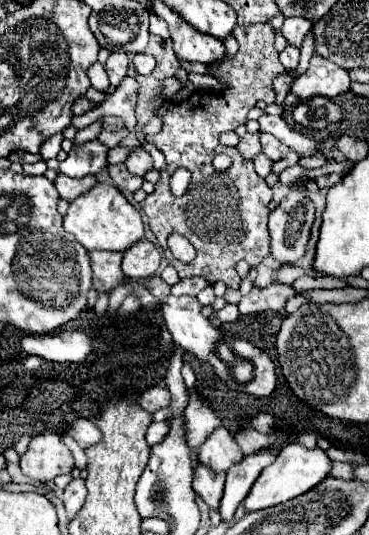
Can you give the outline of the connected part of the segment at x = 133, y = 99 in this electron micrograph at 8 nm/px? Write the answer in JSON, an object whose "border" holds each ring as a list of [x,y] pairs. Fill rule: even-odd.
{"border":[[[127,77],[117,89],[115,93],[109,95],[109,99],[105,103],[101,103],[99,107],[87,111],[85,115],[73,117],[71,125],[75,125],[75,129],[83,129],[91,123],[95,123],[97,119],[105,117],[105,115],[117,115],[125,121],[127,129],[133,131],[137,121],[135,121],[135,107],[137,107],[137,93],[139,93],[139,81],[135,77]]]}

